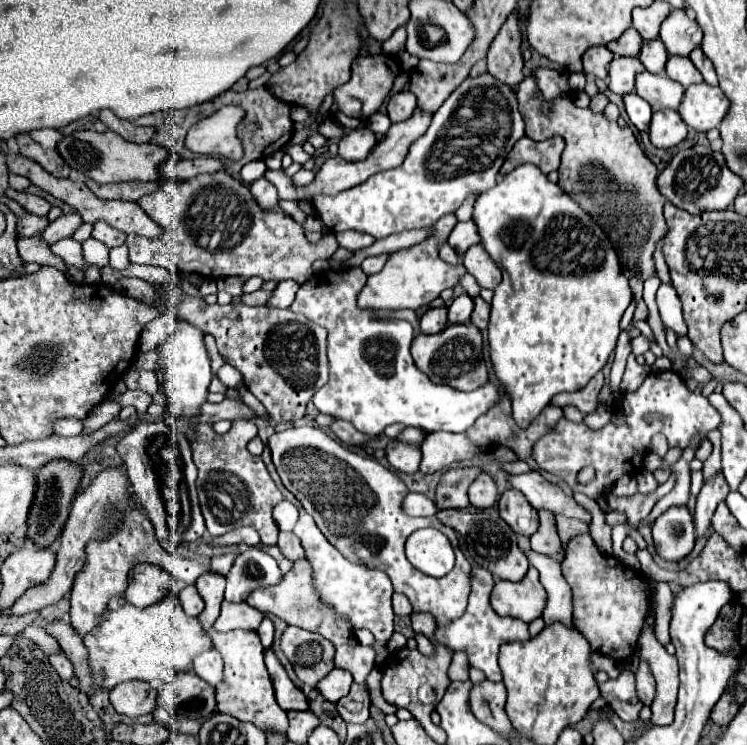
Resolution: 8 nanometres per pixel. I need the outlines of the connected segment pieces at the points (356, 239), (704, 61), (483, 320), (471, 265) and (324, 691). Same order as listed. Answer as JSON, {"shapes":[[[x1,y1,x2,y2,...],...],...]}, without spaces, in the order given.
{"shapes":[[[357,231,335,233,335,237,337,237,339,247,343,247,343,249,347,249,347,251,357,251,357,249,361,249,361,247,369,247,369,245,375,241,375,237,371,237,371,235,367,235,367,233,357,233]],[[697,47,697,49,693,49,691,51,691,61,693,61,693,65,701,71,701,75,703,75,703,79,705,79,705,83,707,85,717,85,717,73,715,73,715,67,713,67,713,63,705,57,705,53]],[[473,297,473,303,475,303,475,309,473,309,473,315,471,315,471,323,485,331,487,329,487,323,489,323,489,311,491,311,491,305,487,301,483,301,483,297]],[[473,245,465,251,463,255,463,265,465,269,477,279,479,287,485,289,495,289,501,283,501,271,489,257,489,253,483,251,481,245]],[[333,669,327,677,323,677,317,683,317,689,321,691,321,695,325,699,329,699,331,703,337,703,341,697,345,697,349,693,349,687,353,683,353,677,349,675,349,671,341,671,341,669]]]}

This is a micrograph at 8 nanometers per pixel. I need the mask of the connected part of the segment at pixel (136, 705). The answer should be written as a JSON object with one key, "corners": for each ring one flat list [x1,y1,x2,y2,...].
{"corners":[[125,681,111,689,111,703,117,713,137,719,155,709,157,691,145,681]]}

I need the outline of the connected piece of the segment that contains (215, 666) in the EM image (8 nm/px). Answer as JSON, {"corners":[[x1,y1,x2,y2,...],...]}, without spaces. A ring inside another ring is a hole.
{"corners":[[217,649,201,653,193,663,193,671,201,679,205,679,211,687,221,683,221,679,223,679,223,661,221,661,221,655,217,653]]}

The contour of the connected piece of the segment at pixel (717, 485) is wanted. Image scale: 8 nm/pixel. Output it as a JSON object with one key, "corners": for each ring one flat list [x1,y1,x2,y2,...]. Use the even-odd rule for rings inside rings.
{"corners":[[715,475,711,481,707,481,701,489,701,493,697,495,697,509,695,509,695,533,697,539,703,537,707,533,707,529,711,527,711,517,717,509,717,505,721,501,725,501,729,493,729,485,725,483,723,475]]}

